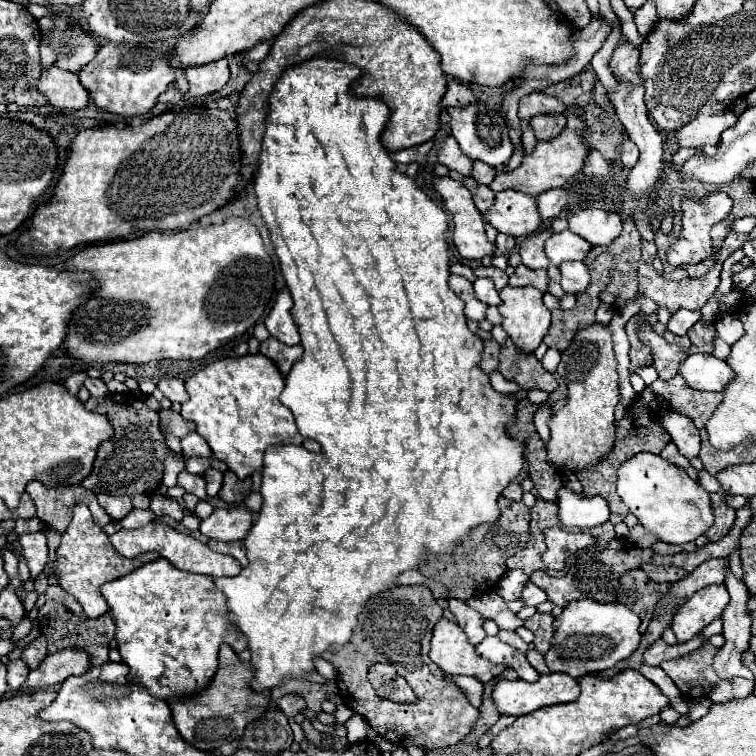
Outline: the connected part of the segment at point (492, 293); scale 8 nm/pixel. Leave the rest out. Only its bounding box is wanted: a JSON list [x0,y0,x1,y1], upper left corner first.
[473,278,501,306]

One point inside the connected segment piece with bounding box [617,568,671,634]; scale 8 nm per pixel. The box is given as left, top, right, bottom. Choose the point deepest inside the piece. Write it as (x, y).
(636, 588)

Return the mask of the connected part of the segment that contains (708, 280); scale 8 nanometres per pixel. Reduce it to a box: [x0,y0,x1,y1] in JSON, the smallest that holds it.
[637,232,749,312]

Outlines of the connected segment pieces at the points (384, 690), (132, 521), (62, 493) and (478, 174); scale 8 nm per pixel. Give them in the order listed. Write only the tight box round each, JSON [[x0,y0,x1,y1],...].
[[369,664,417,702],[119,510,157,528],[25,480,111,530],[471,162,495,184]]

